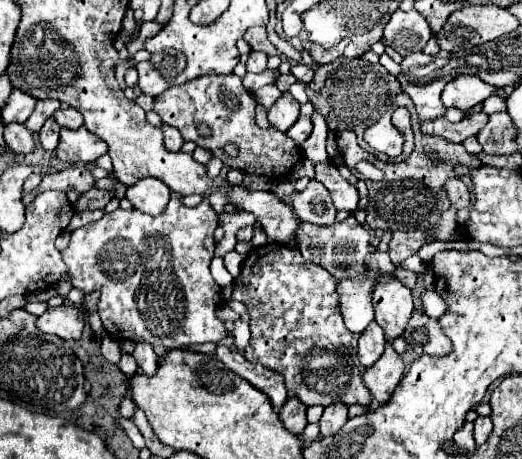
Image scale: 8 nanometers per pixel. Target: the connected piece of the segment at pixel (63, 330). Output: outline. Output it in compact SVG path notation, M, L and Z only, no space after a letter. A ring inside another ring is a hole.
M60 305L60 307L48 307L36 321L38 329L44 333L58 335L66 341L80 339L84 329L84 311L74 305Z

